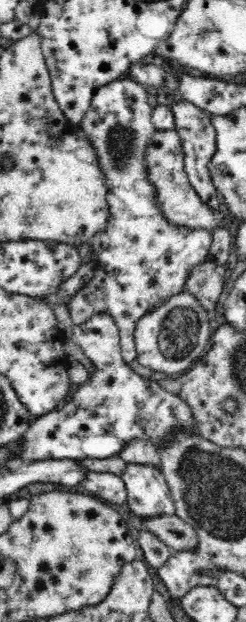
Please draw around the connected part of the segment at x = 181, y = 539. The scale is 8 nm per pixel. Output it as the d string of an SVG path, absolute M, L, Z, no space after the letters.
M177 514L146 518L142 523L143 528L152 532L160 541L172 548L173 552L198 551L199 535Z

